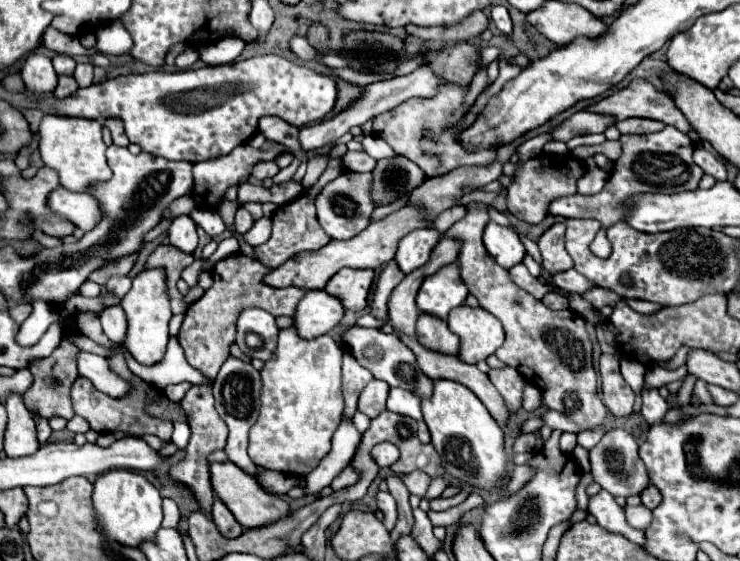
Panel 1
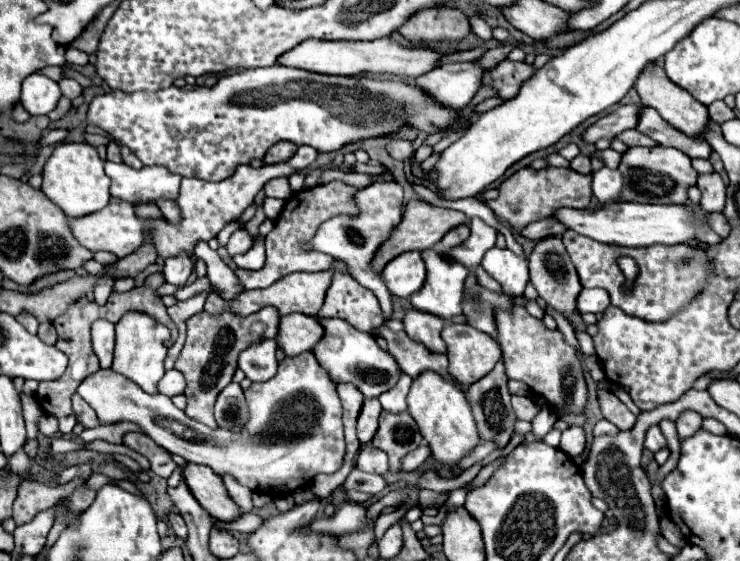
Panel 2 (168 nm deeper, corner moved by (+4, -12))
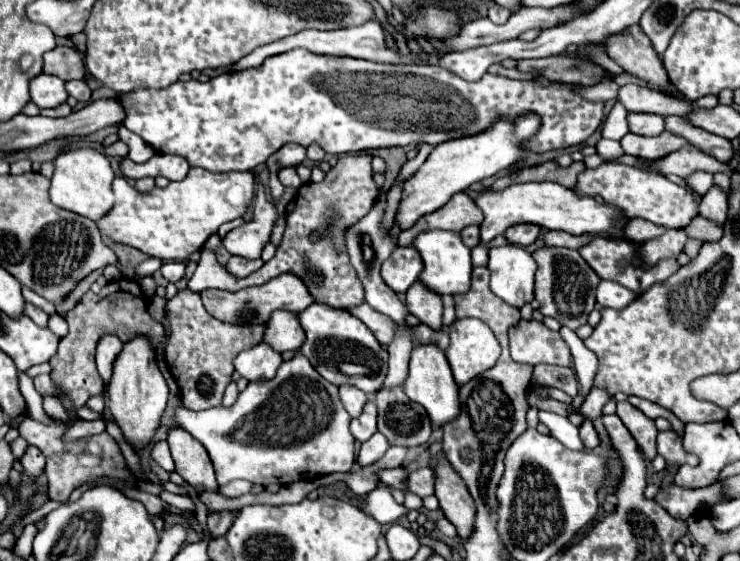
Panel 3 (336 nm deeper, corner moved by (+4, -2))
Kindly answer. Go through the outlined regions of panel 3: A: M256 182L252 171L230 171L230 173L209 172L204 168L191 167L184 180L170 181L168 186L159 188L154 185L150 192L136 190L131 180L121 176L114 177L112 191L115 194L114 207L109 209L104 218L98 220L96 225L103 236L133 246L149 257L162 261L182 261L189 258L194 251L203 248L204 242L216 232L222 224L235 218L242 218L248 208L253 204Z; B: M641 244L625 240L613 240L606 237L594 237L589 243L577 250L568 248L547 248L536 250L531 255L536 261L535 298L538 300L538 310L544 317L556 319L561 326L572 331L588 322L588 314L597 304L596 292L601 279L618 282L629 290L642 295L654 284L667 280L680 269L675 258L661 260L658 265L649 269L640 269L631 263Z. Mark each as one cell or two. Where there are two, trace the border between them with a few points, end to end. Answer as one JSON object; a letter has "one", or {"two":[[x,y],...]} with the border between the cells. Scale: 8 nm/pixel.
{"A":"one","B":{"two":[[579,251],[591,269],[601,278]]}}

